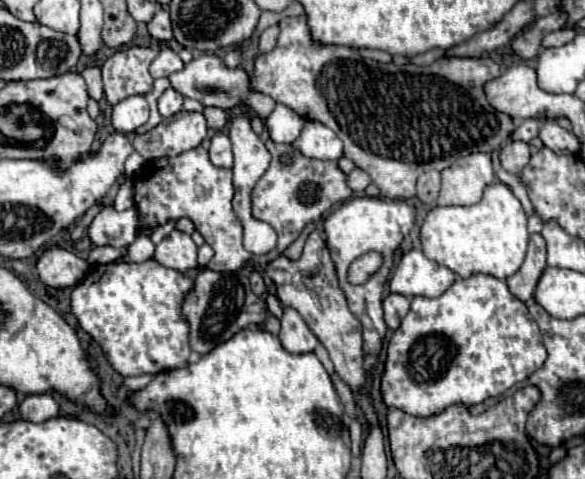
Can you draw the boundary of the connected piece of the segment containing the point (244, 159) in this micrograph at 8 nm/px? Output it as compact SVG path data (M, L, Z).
M235 116L229 126L229 138L233 144L233 210L237 218L251 218L251 190L265 174L271 162L261 138L251 130L247 116Z

